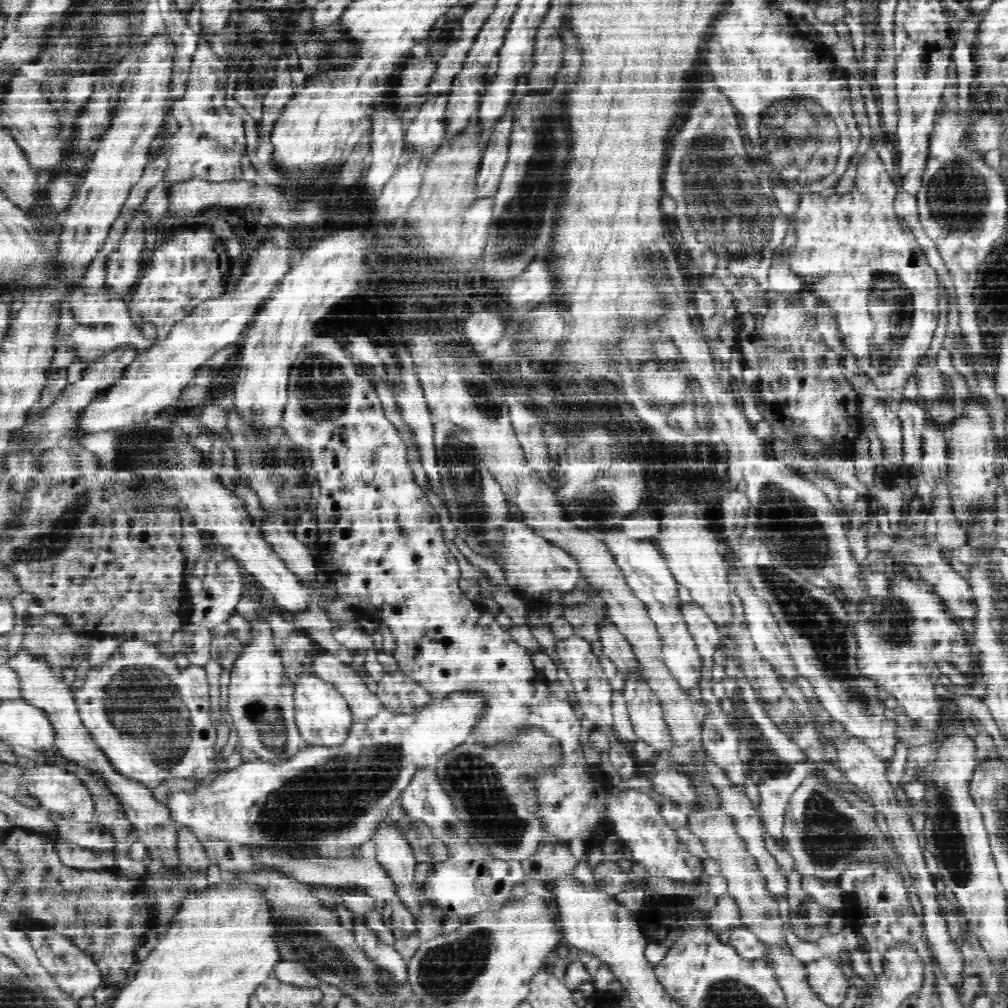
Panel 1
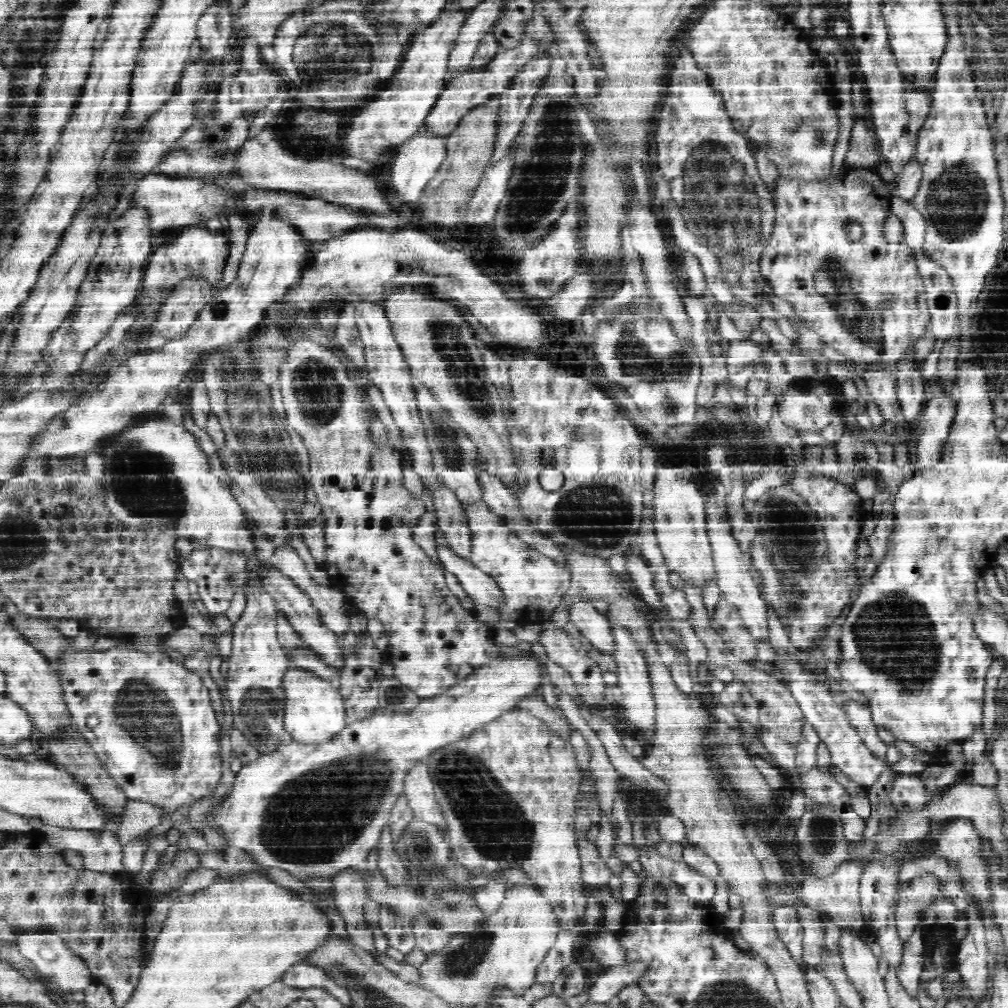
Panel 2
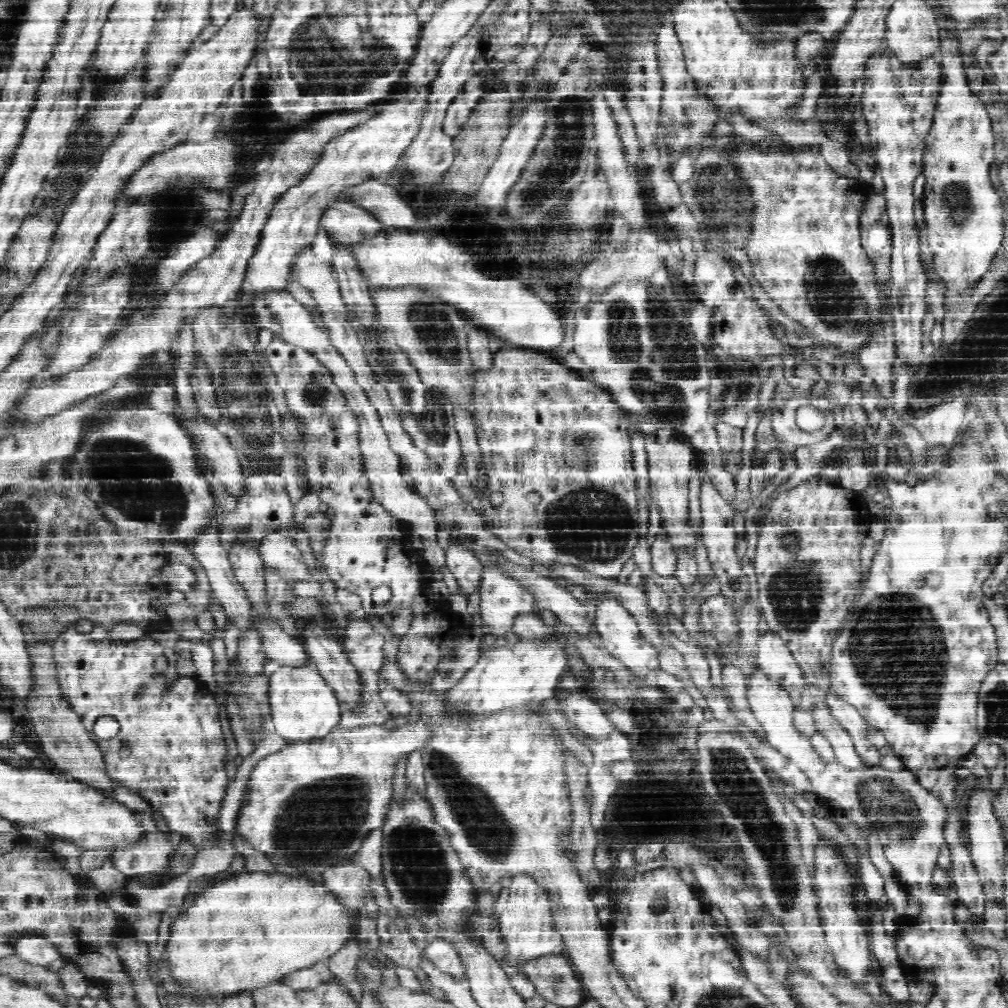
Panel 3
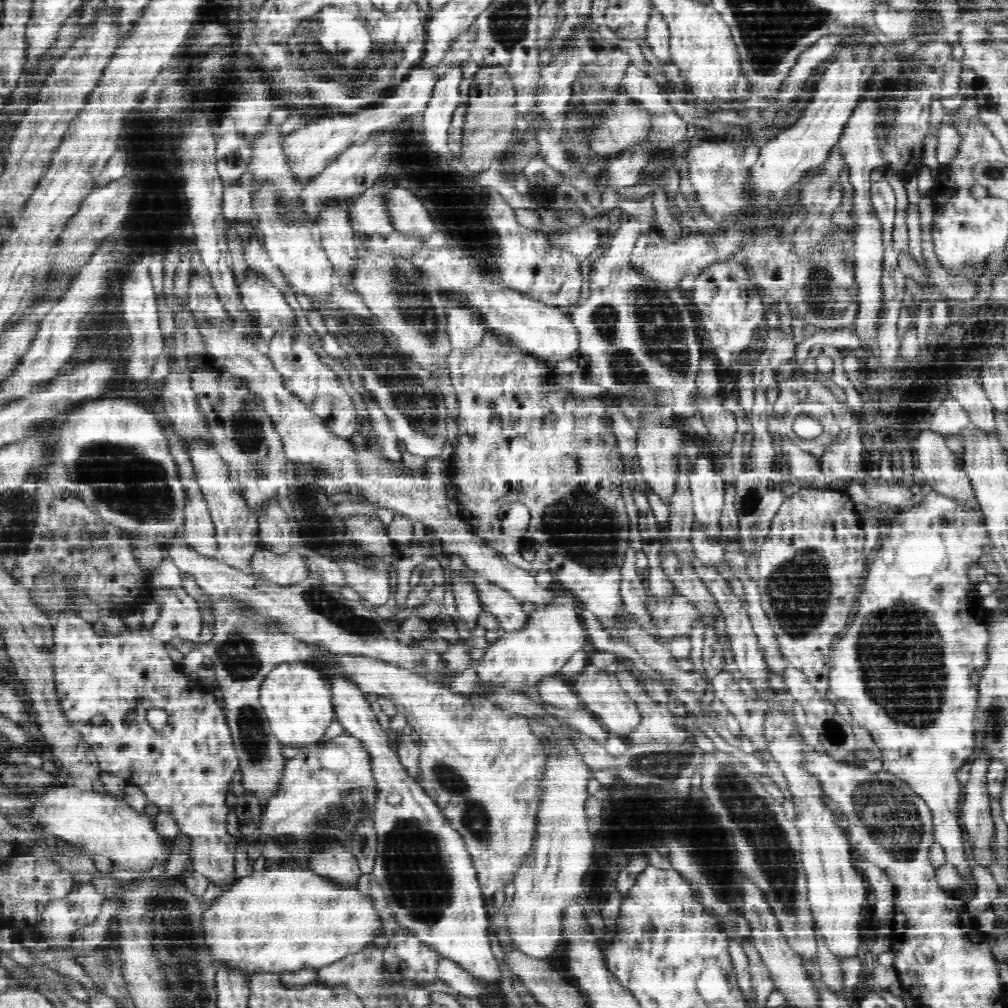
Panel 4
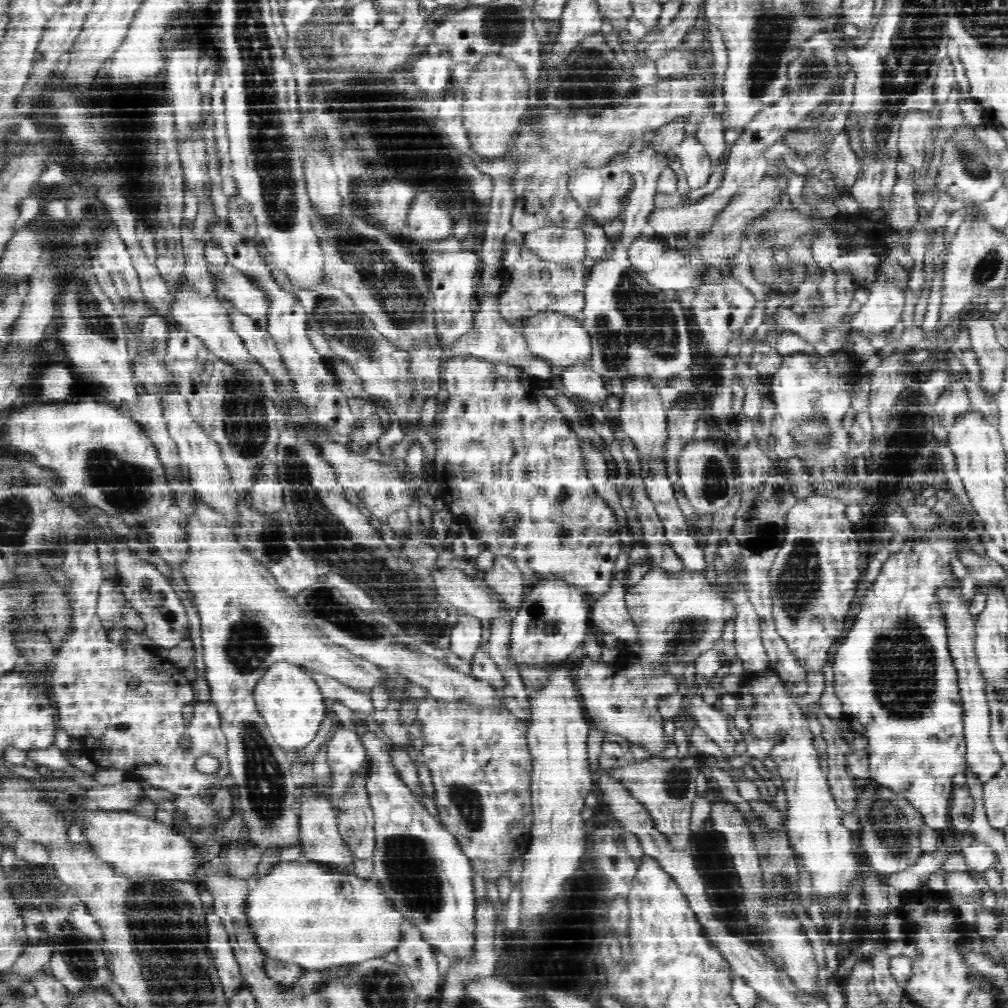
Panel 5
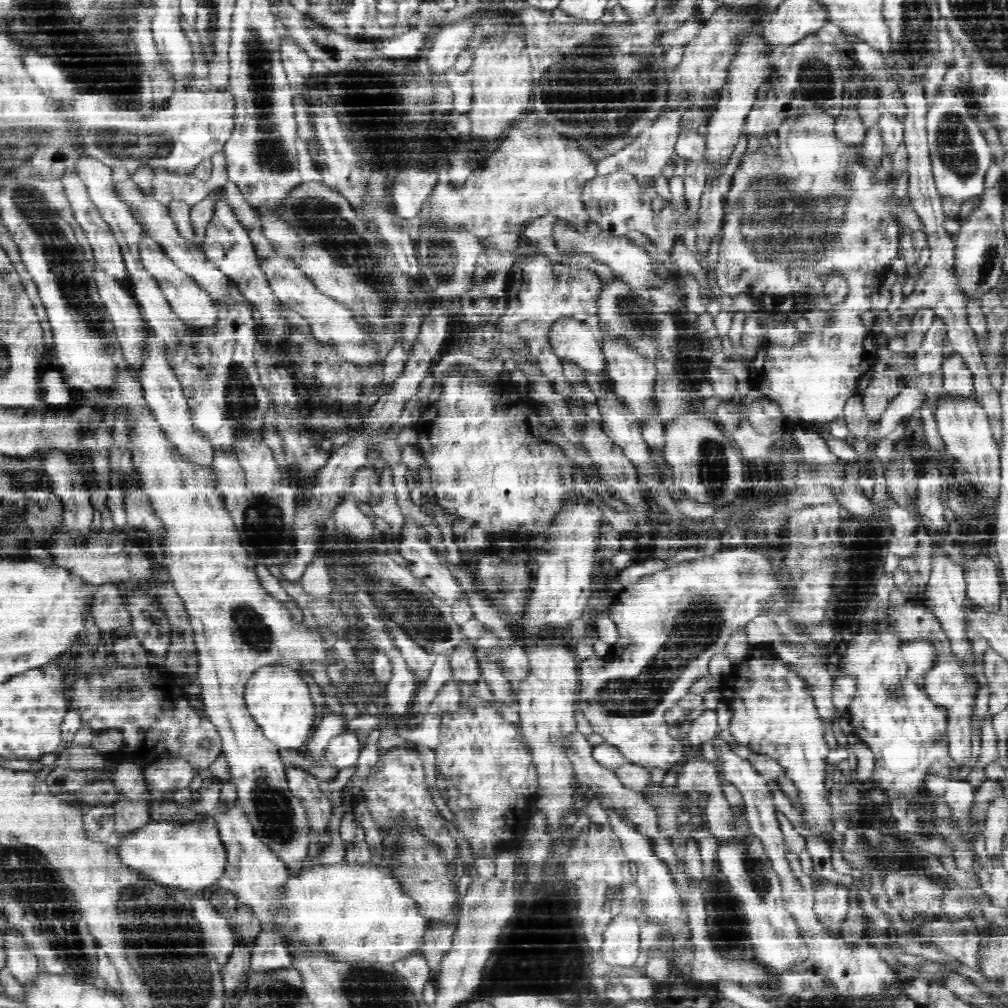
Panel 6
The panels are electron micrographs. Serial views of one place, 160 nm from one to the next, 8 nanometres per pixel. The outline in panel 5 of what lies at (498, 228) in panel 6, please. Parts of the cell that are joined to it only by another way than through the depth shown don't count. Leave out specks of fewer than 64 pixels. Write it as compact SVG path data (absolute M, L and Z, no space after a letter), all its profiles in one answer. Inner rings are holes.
M699 68L691 69L689 79L642 86L638 94L628 94L624 100L612 102L594 114L590 110L548 114L544 118L544 130L540 132L542 138L538 139L537 134L528 128L520 132L515 146L521 150L524 162L515 174L513 185L517 196L516 210L512 213L513 227L506 234L506 241L522 244L527 233L548 224L557 224L562 228L581 228L585 212L566 188L568 168L576 164L605 166L617 154L632 150L636 140L642 140L644 134L670 122L698 122L700 126L696 139L706 147L709 157L717 165L725 151L722 118L710 110L712 96L708 88L704 88L704 72ZM415 191L406 216L406 228L412 244L430 244L446 238L452 230L453 221L450 218L428 192Z

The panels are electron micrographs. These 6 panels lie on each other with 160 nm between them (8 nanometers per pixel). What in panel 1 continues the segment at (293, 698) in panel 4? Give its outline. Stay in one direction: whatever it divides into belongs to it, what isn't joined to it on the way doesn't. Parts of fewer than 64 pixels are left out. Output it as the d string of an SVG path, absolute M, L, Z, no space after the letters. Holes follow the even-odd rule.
M310 674L310 676L302 676L296 686L293 688L295 707L296 707L296 723L298 729L302 732L304 744L308 747L325 746L333 747L341 745L348 740L351 735L352 714L348 707L347 700L336 692L336 688L324 680L320 680L318 676Z

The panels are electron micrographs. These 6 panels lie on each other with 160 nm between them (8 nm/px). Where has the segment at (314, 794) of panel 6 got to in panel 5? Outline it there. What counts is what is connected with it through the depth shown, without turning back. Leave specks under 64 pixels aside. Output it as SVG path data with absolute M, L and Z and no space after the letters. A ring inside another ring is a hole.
M302 792L299 798L299 844L302 847L302 859L314 862L324 870L337 874L352 874L355 870L355 858L350 847L342 839L332 803L324 798L312 798L312 795Z

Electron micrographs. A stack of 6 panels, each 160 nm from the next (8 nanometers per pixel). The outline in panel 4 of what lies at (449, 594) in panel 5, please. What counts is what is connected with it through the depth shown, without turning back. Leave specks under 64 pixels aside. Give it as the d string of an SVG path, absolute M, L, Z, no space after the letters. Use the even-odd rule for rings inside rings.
M458 557L451 558L447 572L451 573L451 570L465 570L470 577L474 577L480 591L483 610L496 615L506 633L520 632L530 626L532 614L524 611L523 603L511 596L508 591L478 577L474 571L467 569Z

